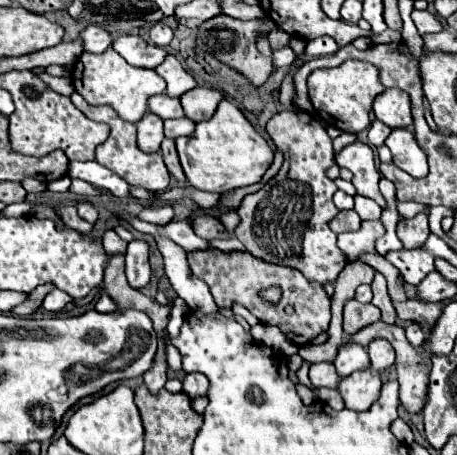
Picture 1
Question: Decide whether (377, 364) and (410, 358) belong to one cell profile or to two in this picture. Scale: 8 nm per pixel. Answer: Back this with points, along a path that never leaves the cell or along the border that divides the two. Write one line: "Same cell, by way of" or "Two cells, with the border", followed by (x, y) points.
Two cells, with the border (366, 347), (375, 338), (385, 338), (385, 340), (388, 340), (396, 352), (396, 360), (393, 370)

